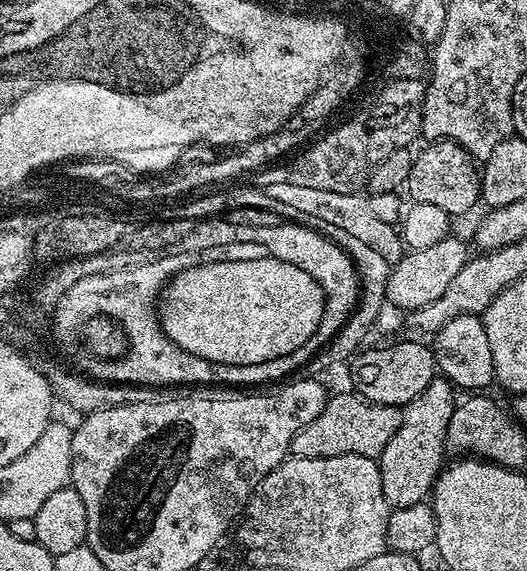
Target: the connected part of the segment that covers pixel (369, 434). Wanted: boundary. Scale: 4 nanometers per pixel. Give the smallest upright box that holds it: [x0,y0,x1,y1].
[289,393,402,459]

